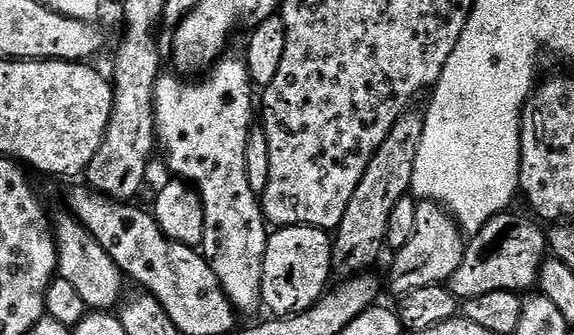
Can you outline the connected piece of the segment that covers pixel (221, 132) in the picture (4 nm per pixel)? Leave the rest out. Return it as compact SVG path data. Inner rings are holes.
M240 56L217 62L200 79L186 79L173 71L162 72L153 92L153 114L157 128L157 145L165 152L165 161L174 178L193 186L203 203L203 243L199 247L205 262L215 271L215 279L223 287L227 299L238 314L253 313L262 308L261 284L263 259L267 251L270 230L265 214L261 212L259 194L251 191L247 179L247 143L255 128L253 122L254 83L249 78L249 68Z

